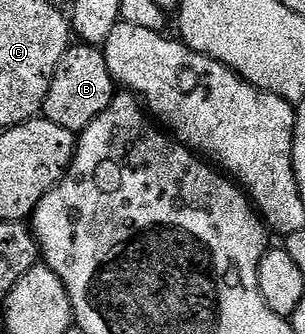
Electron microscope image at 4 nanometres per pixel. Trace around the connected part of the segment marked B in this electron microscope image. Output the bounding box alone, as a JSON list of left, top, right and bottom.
[42,42,117,134]

